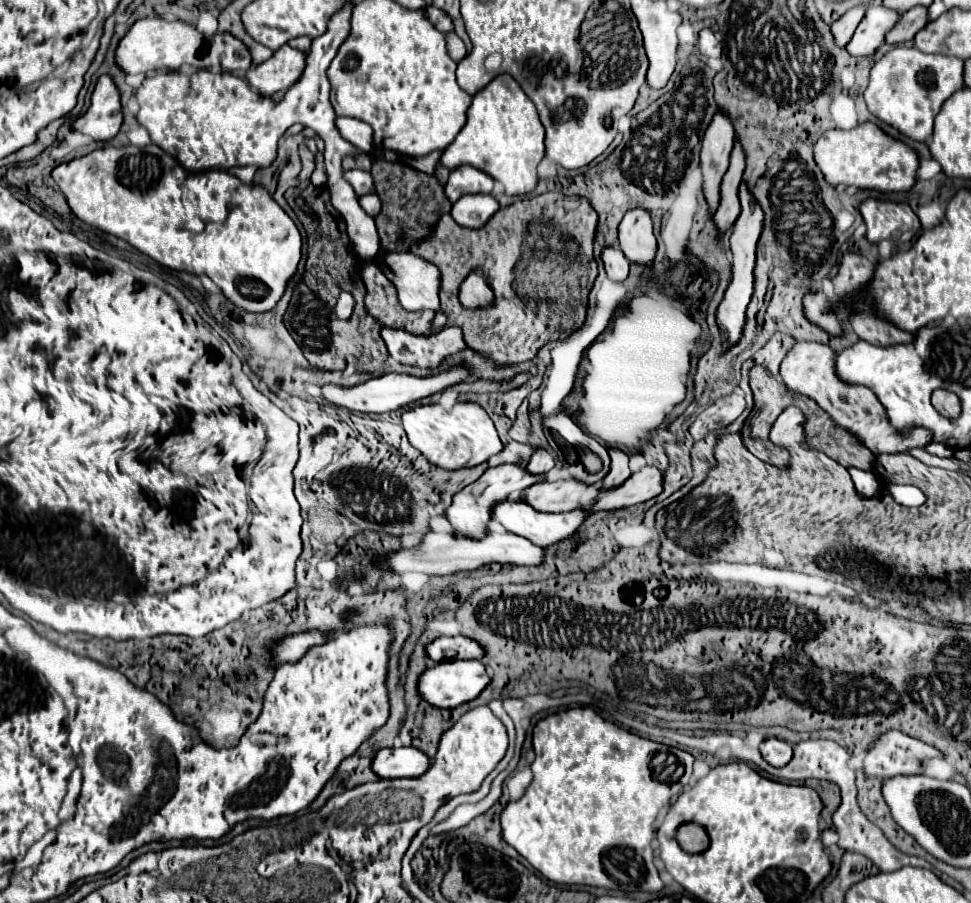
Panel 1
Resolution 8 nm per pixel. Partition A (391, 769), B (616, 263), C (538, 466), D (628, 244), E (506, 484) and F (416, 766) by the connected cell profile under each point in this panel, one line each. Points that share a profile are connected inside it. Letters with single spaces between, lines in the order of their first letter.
A F
B
C
D
E

